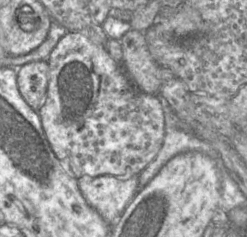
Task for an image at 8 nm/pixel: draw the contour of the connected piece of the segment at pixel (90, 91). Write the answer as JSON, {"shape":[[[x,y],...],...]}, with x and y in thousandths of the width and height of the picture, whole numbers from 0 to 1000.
{"shape":[[[275,131],[231,181],[190,245],[198,274],[198,346],[182,418],[154,468],[174,549],[223,658],[259,692],[271,717],[308,751],[336,743],[393,747],[441,738],[478,751],[563,738],[632,662],[648,637],[668,574],[664,430],[644,401],[591,397],[567,384],[510,316],[498,270],[470,262],[425,194],[389,186],[320,135]]]}

